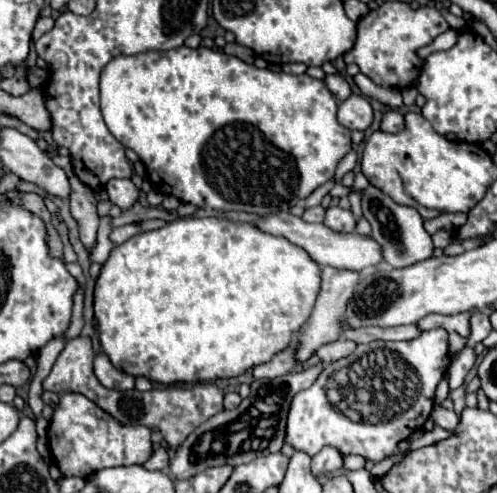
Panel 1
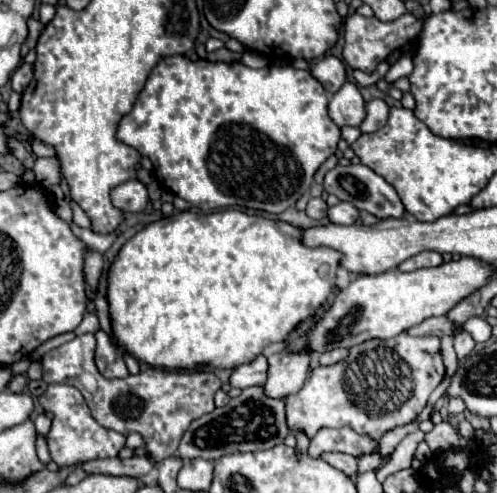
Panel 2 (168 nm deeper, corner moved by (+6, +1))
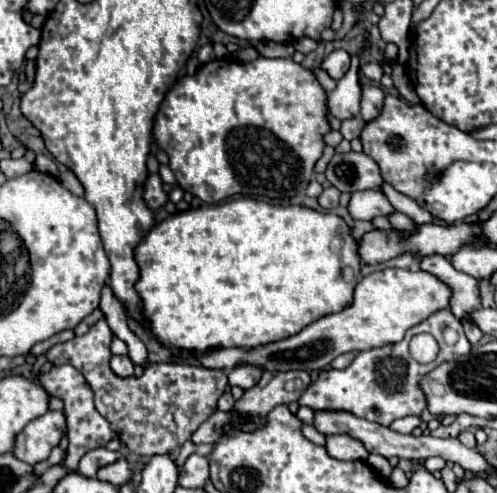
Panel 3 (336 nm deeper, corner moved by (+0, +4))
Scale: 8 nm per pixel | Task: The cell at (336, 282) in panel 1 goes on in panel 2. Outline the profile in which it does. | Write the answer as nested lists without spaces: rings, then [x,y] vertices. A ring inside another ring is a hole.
[[[319,316],[311,318],[303,324],[303,328],[297,328],[297,332],[291,334],[291,340],[285,342],[285,348],[277,350],[267,358],[269,370],[267,370],[267,382],[263,384],[263,392],[269,398],[287,398],[303,388],[307,382],[307,370],[309,370],[309,352],[301,352],[305,346],[305,334],[313,328],[313,322],[317,322]]]

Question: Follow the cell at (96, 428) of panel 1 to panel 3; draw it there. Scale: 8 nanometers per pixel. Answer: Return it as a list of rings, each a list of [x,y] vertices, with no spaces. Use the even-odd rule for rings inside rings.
[[[59,365],[59,367],[53,367],[49,373],[41,375],[41,385],[43,389],[61,399],[63,401],[63,413],[65,413],[65,419],[67,419],[67,437],[69,437],[69,445],[67,445],[67,453],[65,453],[65,459],[63,459],[63,467],[71,469],[71,471],[77,471],[77,465],[79,465],[79,459],[95,449],[95,447],[105,447],[111,439],[117,437],[117,433],[111,429],[109,421],[99,415],[99,411],[95,409],[93,405],[93,391],[91,387],[87,385],[85,377],[71,365]]]

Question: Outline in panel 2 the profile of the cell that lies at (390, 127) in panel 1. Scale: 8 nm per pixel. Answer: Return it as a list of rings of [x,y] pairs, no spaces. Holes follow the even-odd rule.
[[[379,98],[377,100],[369,100],[365,104],[365,110],[367,110],[367,116],[361,122],[361,126],[359,126],[361,132],[375,132],[375,130],[379,130],[389,118],[389,106],[383,100],[379,100]]]

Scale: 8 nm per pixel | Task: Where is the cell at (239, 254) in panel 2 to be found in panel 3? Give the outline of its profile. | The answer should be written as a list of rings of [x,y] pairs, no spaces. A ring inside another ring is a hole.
[[[233,199],[219,205],[203,205],[201,209],[191,209],[183,213],[169,215],[165,221],[155,225],[143,241],[135,247],[135,261],[139,265],[139,279],[135,283],[135,291],[143,301],[143,319],[149,323],[149,333],[165,347],[177,351],[209,351],[223,347],[259,347],[267,343],[275,343],[279,339],[291,337],[299,333],[311,321],[341,311],[351,303],[355,283],[359,279],[361,259],[357,255],[357,241],[351,237],[345,221],[333,213],[311,211],[301,205],[271,205],[255,199]]]

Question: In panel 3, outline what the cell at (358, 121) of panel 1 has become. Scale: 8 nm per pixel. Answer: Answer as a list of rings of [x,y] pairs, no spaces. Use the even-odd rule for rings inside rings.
[[[353,57],[351,69],[337,81],[337,87],[327,95],[329,113],[341,121],[359,115],[361,103],[361,83],[359,83],[359,61]]]

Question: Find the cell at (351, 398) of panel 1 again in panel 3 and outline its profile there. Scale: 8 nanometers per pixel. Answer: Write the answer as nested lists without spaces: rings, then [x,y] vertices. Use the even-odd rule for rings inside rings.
[[[449,309],[437,311],[423,323],[411,327],[399,343],[361,351],[361,353],[357,353],[353,363],[345,369],[321,371],[317,381],[313,381],[307,387],[307,391],[301,395],[299,407],[309,407],[313,411],[349,411],[357,417],[375,421],[379,425],[391,425],[395,419],[407,417],[407,415],[421,415],[427,409],[427,399],[423,399],[423,391],[419,391],[419,379],[423,379],[423,375],[427,375],[427,371],[433,371],[435,367],[439,367],[439,363],[455,361],[461,355],[467,355],[469,349],[471,349],[471,345],[463,333],[463,325],[455,319],[455,315],[451,315]],[[445,329],[457,331],[455,343],[445,341],[445,337],[443,337]],[[417,333],[431,333],[439,341],[439,355],[429,365],[417,363],[409,355],[409,349],[407,349],[409,341]]]

